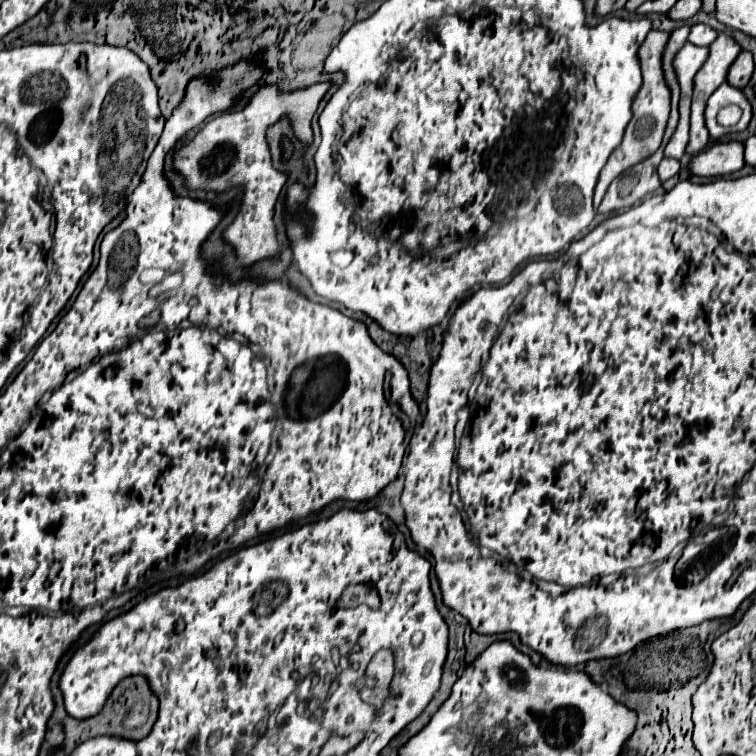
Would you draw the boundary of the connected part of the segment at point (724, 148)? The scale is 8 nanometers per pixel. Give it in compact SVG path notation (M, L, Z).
M738 141L706 147L690 161L690 171L700 177L732 175L744 167L744 145Z

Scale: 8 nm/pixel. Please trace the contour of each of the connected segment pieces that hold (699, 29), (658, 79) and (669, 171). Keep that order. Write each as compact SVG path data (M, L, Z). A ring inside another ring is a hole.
M698 23L698 25L692 25L688 41L694 43L694 45L706 45L706 47L708 47L716 37L718 37L718 33L716 33L710 25Z
M652 31L652 33L648 33L646 41L642 43L642 47L638 51L644 83L642 83L636 99L634 99L634 105L632 105L634 117L632 117L632 121L626 127L622 145L612 153L612 157L608 159L606 167L600 173L600 179L598 179L598 185L596 185L596 193L594 193L594 205L598 205L602 201L604 191L608 189L608 185L624 169L630 169L632 165L644 161L644 157L650 157L650 153L656 153L656 149L662 143L664 129L666 129L668 115L670 115L670 87L668 87L668 83L664 79L664 71L662 71L662 55L664 55L664 49L666 49L668 39L670 39L670 33L666 33L666 31Z
M662 159L662 163L658 165L658 175L660 175L660 181L666 181L670 177L674 177L676 173L680 171L680 161L678 159Z

